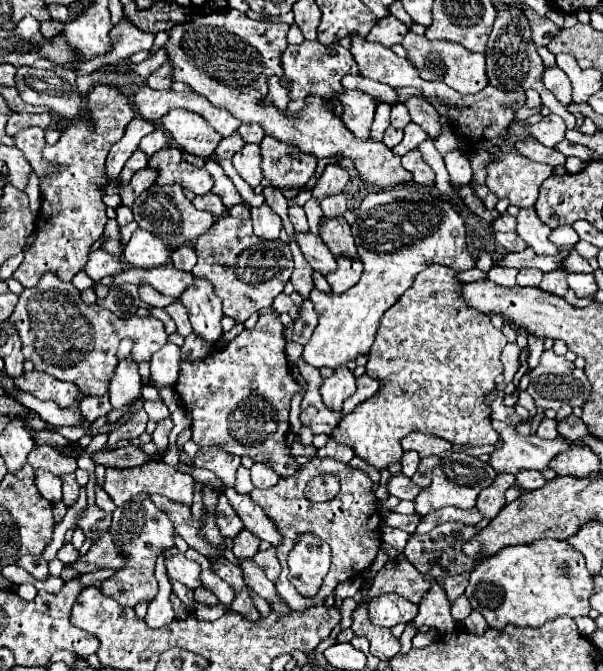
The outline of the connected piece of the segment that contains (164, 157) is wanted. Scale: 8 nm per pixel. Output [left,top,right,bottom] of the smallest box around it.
[149,148,213,194]

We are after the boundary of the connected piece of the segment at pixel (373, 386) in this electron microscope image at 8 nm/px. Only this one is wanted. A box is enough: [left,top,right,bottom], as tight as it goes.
[343,374,379,414]

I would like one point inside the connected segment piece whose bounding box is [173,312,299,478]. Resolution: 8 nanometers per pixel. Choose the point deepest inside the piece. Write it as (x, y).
(238, 398)

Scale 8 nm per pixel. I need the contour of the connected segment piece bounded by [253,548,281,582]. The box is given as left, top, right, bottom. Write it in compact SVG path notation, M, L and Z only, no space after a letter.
M269 548L269 550L263 550L263 552L257 552L253 556L253 560L265 570L267 578L271 582L275 582L279 578L279 572L281 572L281 566L279 566L279 560L277 560L277 554L275 554L275 548Z

